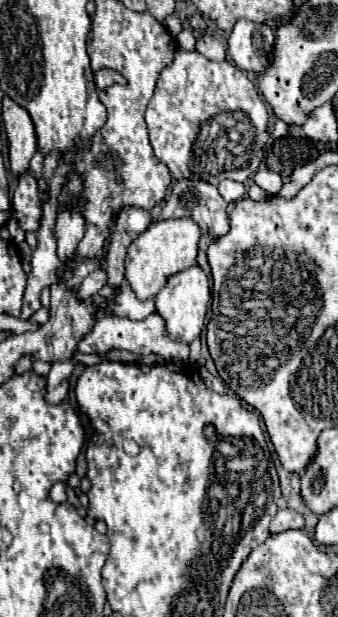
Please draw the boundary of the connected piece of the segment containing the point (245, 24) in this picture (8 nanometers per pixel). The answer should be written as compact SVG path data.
M239 19L229 35L229 53L239 69L263 71L269 65L273 41L275 35L269 25Z

